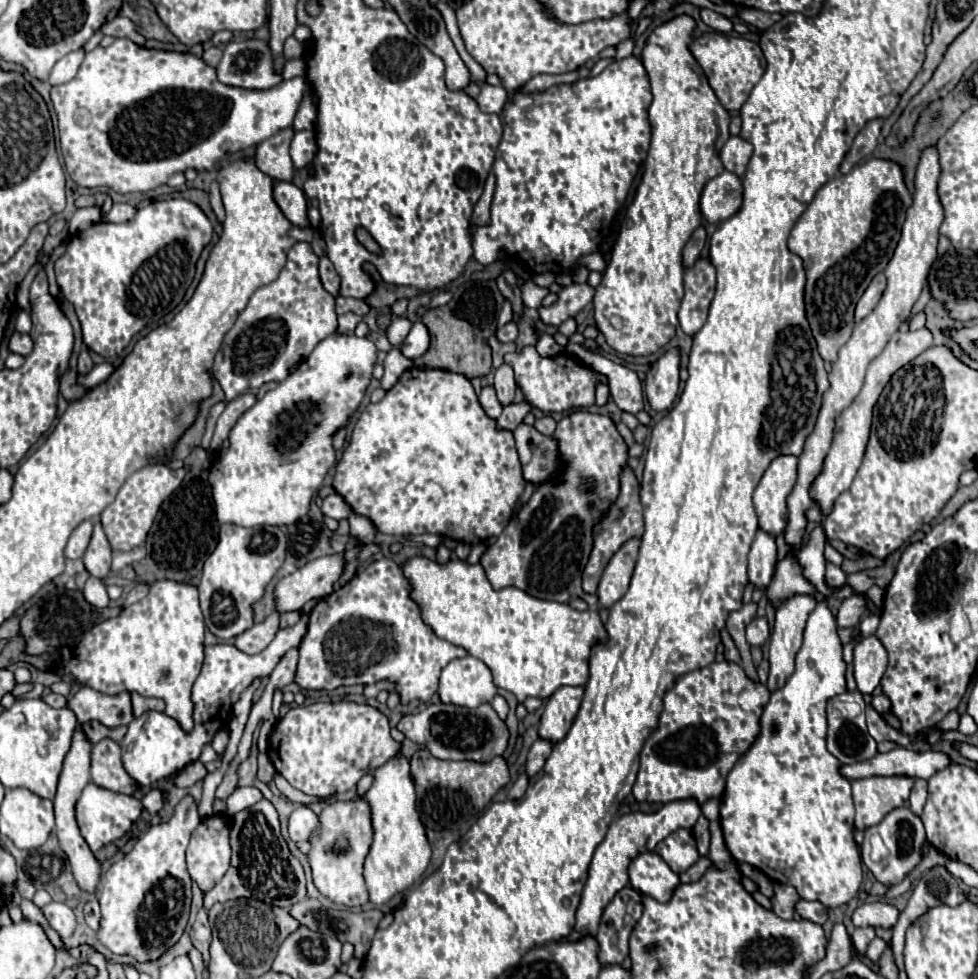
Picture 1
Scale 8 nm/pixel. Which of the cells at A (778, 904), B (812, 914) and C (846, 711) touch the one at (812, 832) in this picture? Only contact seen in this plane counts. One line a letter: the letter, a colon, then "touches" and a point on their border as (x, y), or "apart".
A: touches (792, 887)
B: touches (816, 901)
C: touches (827, 729)

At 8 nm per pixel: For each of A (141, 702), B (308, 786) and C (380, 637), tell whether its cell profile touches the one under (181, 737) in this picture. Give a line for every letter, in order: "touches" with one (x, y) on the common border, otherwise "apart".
A: touches (148, 710)
B: apart
C: touches (306, 631)

